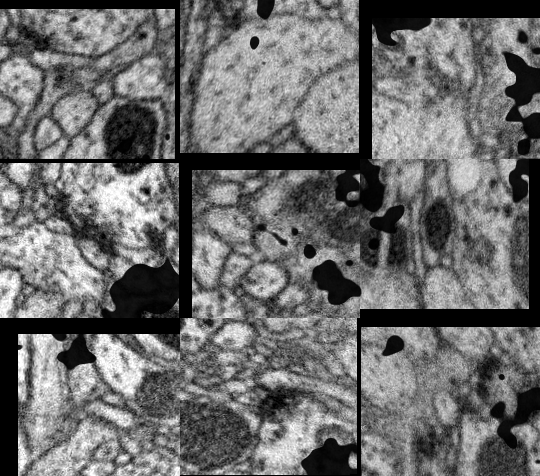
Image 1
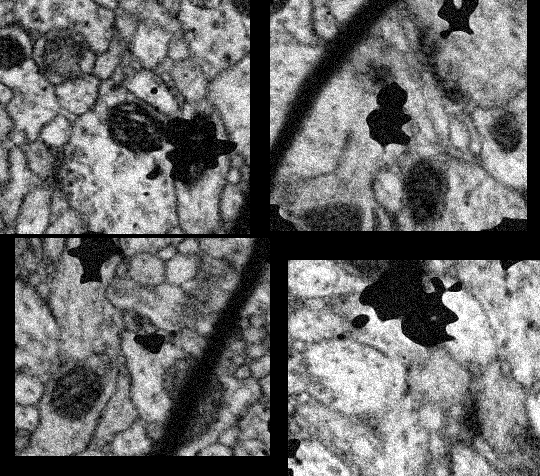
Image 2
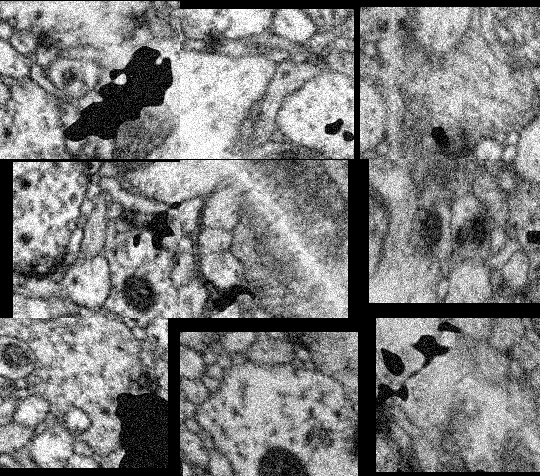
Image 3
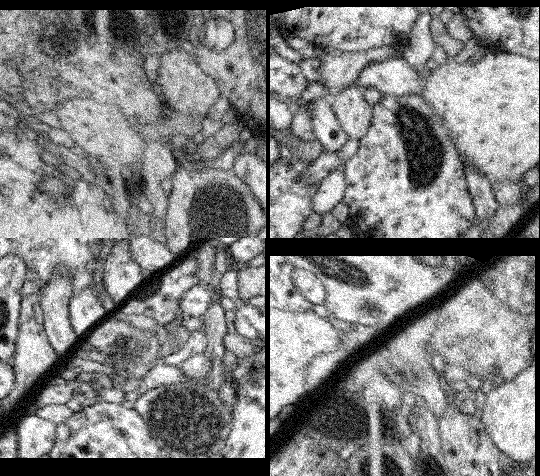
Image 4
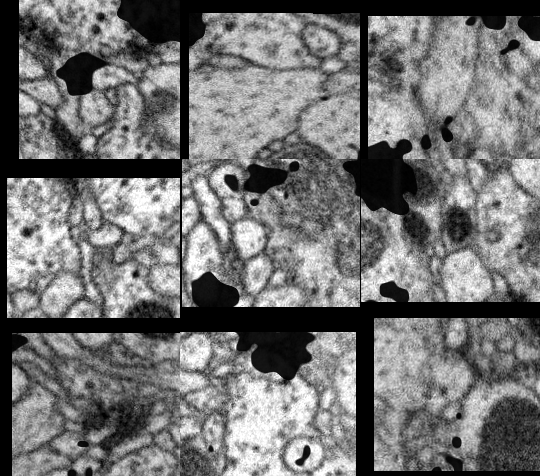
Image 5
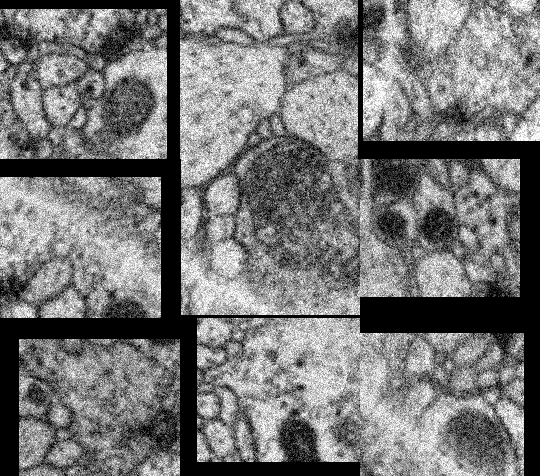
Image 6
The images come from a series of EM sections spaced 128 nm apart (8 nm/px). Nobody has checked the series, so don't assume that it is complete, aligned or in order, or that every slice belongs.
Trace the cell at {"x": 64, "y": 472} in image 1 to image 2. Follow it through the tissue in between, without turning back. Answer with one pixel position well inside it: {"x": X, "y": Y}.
{"x": 120, "y": 415}

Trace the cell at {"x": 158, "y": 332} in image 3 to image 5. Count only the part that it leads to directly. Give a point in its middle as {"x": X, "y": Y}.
{"x": 195, "y": 352}

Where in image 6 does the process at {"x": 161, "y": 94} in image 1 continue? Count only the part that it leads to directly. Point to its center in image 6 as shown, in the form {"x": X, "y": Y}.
{"x": 50, "y": 71}

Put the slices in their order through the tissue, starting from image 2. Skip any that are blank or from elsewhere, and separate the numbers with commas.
2, 1, 4, 5, 6, 3

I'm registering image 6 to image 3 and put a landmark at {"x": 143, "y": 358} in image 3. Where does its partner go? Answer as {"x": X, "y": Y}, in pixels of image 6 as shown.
{"x": 173, "y": 390}

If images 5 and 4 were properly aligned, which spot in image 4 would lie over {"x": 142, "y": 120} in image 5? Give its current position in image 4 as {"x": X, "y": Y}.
{"x": 406, "y": 133}

